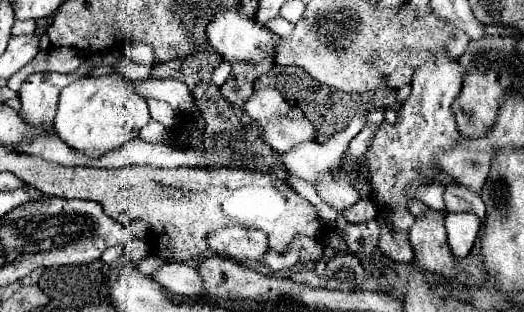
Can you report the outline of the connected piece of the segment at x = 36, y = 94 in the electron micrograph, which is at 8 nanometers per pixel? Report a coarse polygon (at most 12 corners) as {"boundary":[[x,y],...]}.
{"boundary":[[31,74],[19,88],[21,116],[51,126],[61,88],[87,76],[71,74]]}

